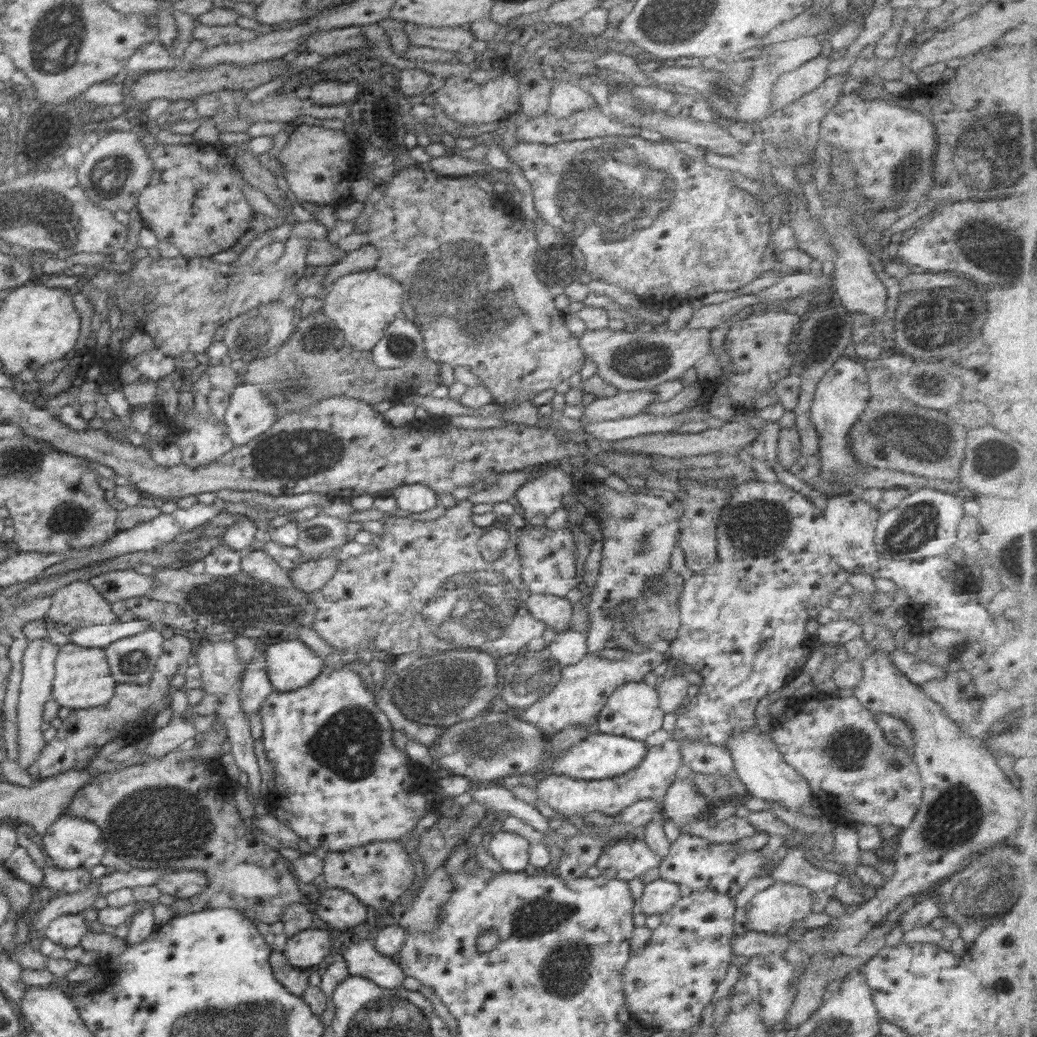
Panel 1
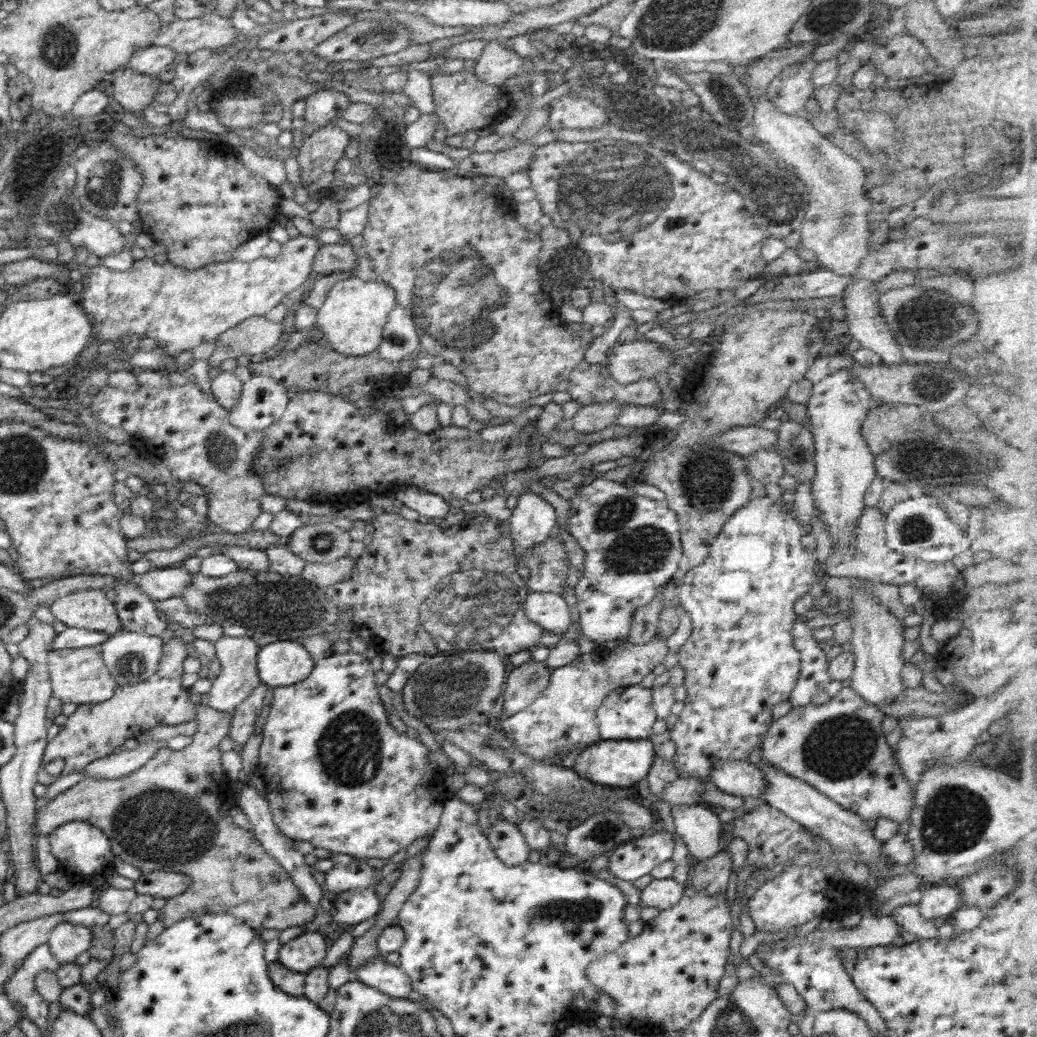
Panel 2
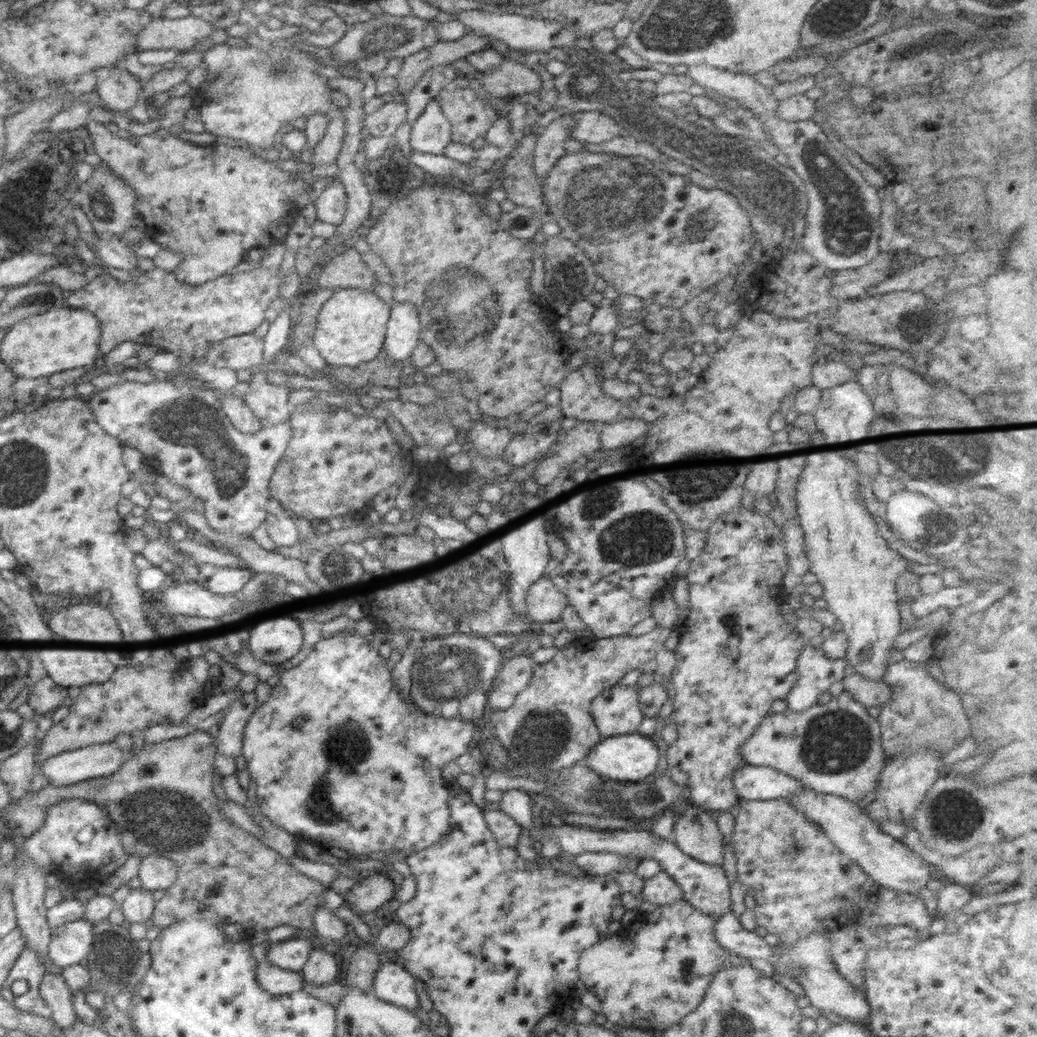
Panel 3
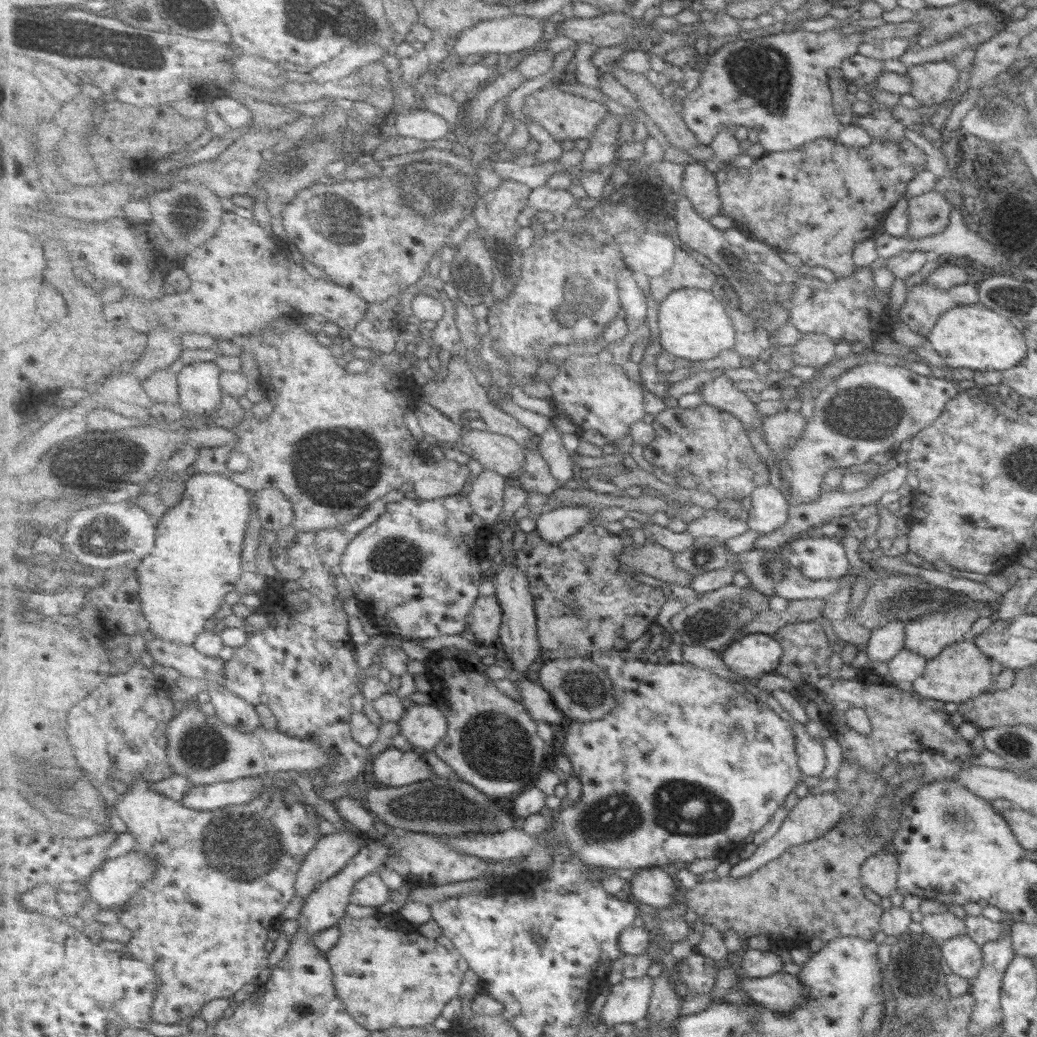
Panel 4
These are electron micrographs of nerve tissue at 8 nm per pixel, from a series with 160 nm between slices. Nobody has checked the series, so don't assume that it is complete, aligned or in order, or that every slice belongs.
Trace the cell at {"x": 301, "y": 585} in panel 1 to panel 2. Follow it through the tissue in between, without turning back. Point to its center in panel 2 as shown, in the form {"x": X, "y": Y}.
{"x": 319, "y": 575}

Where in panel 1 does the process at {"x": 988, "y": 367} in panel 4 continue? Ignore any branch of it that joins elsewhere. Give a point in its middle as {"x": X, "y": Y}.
{"x": 36, "y": 325}

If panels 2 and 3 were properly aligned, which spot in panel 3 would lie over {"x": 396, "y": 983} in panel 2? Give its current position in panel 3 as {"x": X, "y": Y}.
{"x": 395, "y": 980}

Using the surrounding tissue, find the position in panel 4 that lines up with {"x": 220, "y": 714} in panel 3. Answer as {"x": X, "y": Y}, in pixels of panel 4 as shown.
{"x": 812, "y": 729}

